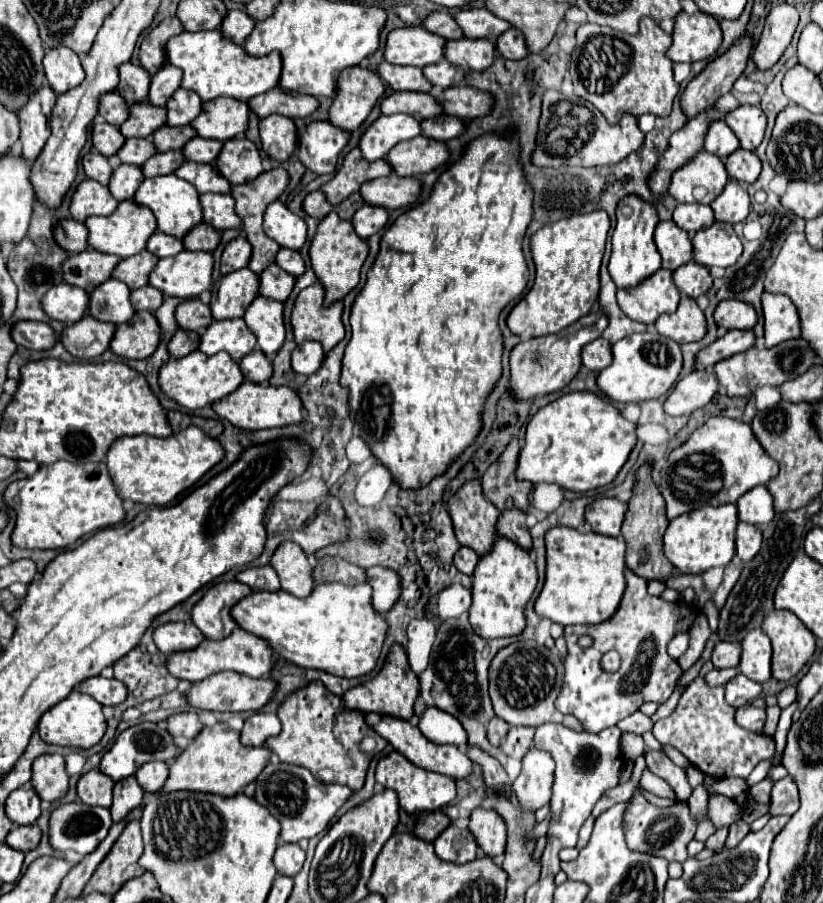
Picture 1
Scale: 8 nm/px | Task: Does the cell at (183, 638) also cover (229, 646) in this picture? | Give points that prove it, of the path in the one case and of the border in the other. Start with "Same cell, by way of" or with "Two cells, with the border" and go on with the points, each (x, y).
Two cells, with the border (167, 656), (174, 654), (176, 651), (195, 649), (205, 638)

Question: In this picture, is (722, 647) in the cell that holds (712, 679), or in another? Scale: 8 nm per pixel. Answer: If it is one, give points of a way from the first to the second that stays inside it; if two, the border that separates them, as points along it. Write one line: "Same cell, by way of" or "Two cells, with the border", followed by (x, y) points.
Two cells, with the border (715, 668), (738, 669)

